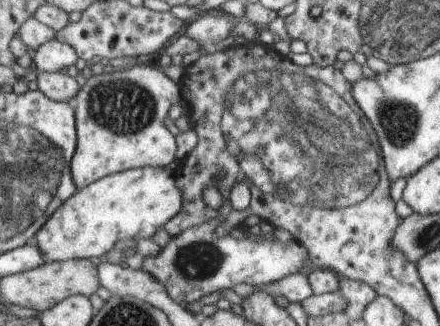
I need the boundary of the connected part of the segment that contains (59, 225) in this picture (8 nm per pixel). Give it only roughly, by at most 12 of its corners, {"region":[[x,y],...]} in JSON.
{"region":[[166,167],[79,189],[34,242],[49,262],[111,256],[185,209]]}

